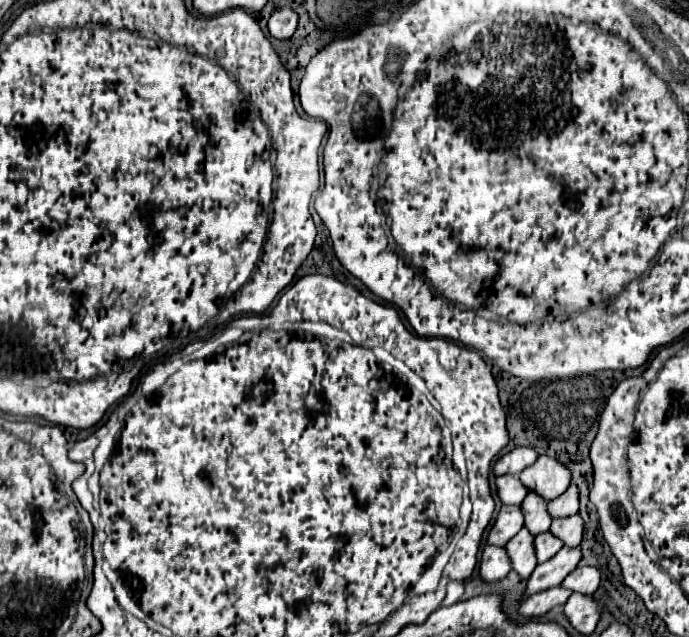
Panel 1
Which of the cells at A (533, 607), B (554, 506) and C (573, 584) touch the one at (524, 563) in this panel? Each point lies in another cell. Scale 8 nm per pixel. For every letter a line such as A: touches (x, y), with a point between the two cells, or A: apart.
A: apart
B: apart
C: apart

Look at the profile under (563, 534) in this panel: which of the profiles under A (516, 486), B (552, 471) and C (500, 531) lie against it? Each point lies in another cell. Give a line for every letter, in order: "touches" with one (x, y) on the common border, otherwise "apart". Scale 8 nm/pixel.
A: apart
B: apart
C: apart

